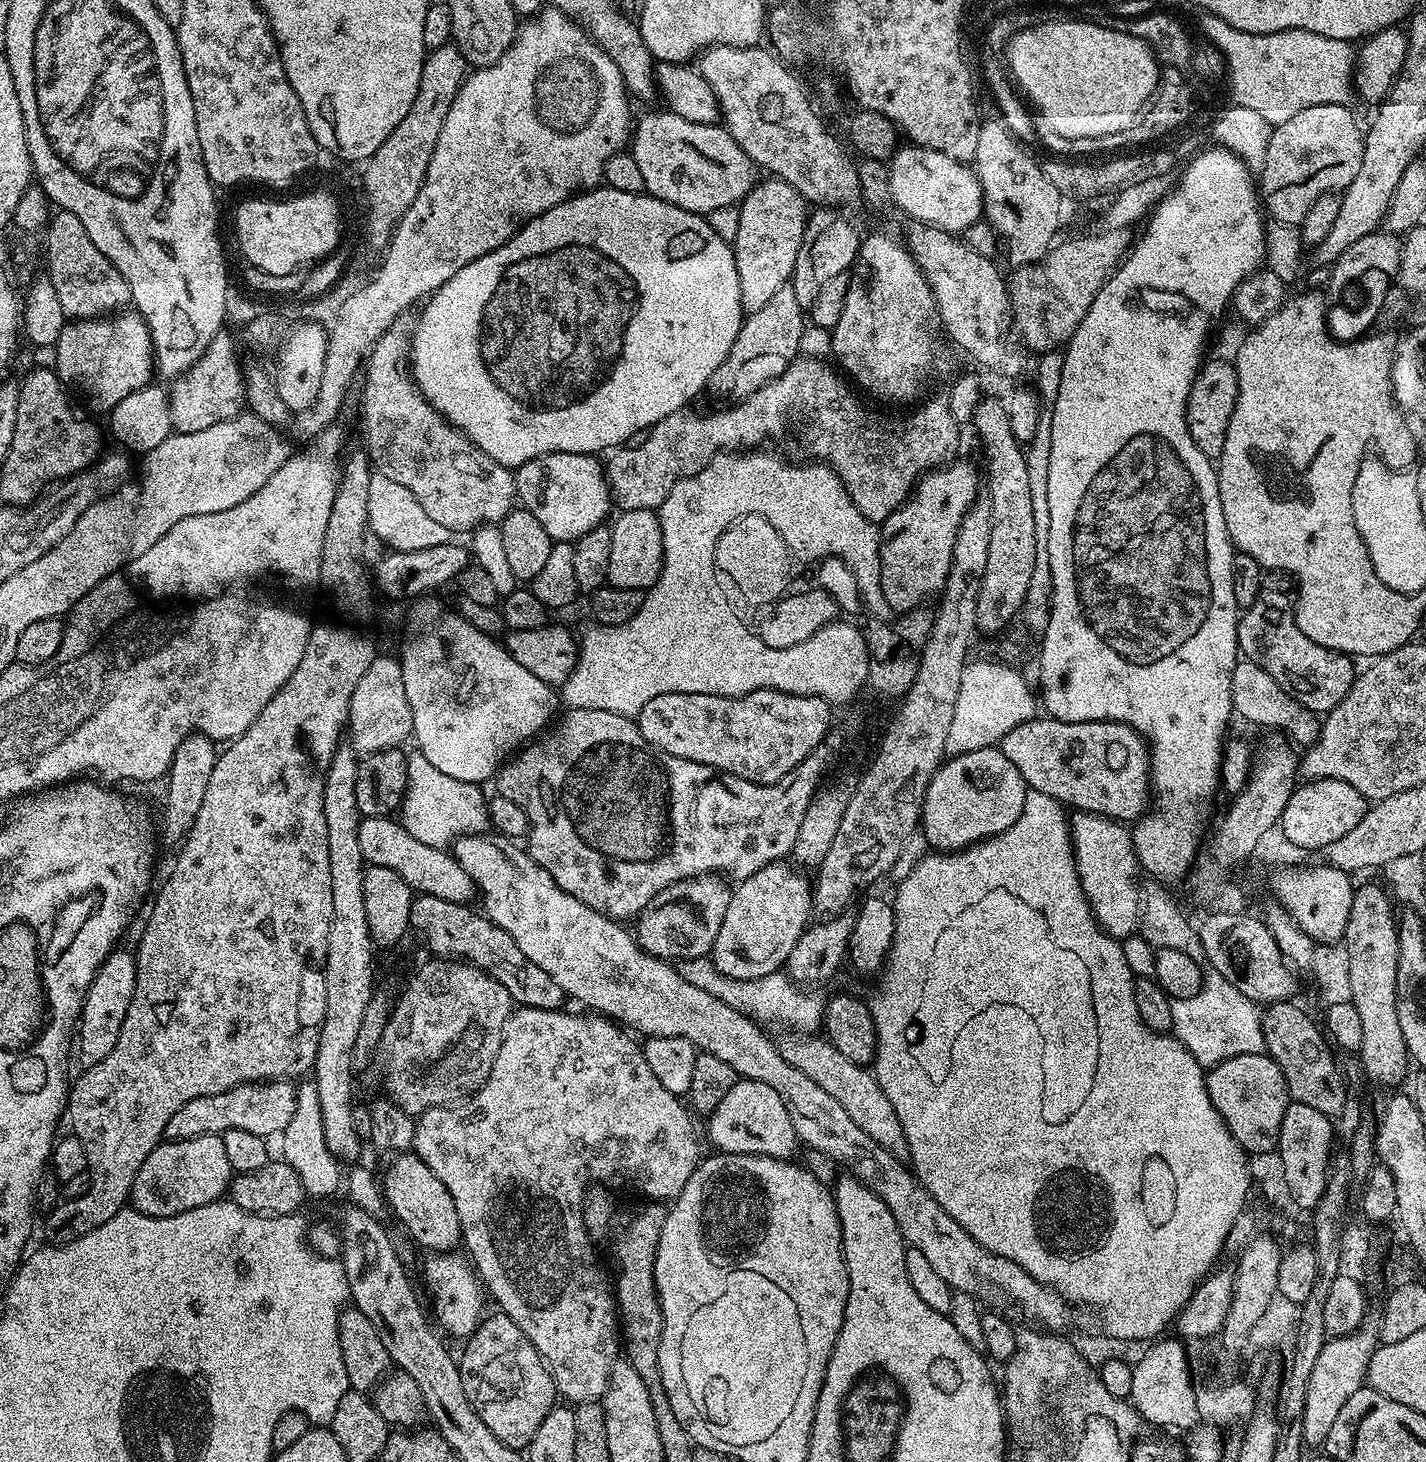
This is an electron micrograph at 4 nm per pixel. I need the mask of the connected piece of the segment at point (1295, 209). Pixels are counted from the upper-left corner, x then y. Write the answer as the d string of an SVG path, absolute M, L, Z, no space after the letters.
M1347 103L1306 106L1300 113L1294 114L1294 118L1273 127L1270 146L1266 146L1266 162L1258 173L1258 195L1267 215L1275 223L1298 226L1306 218L1306 210L1310 210L1318 198L1343 193L1350 182L1354 182L1358 170L1362 170L1365 129L1362 124L1360 128L1349 108Z

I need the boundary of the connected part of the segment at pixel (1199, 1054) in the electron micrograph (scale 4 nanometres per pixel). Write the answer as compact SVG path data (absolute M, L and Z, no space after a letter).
M1211 968L1205 971L1202 990L1198 994L1191 998L1172 1001L1171 1014L1171 1033L1205 1068L1218 1065L1232 1057L1262 1054L1265 1051L1264 1027L1259 1005Z

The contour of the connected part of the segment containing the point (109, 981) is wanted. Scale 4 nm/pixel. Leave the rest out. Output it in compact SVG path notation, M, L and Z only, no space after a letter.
M113 950L104 960L104 967L96 973L94 982L88 988L84 999L84 1008L80 1011L78 1021L78 1044L80 1040L80 1060L84 1068L94 1066L114 1050L118 1043L118 1034L122 1030L122 1022L126 1018L126 1010L130 1010L130 1002L134 998L134 986L136 985L136 957L131 951L120 952Z

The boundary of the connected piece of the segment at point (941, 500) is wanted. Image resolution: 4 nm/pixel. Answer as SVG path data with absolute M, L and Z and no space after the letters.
M960 459L923 473L903 506L882 522L880 585L893 613L917 611L923 600L939 597L944 590L960 523L977 503L976 487L982 484L981 473L976 473L975 466Z

